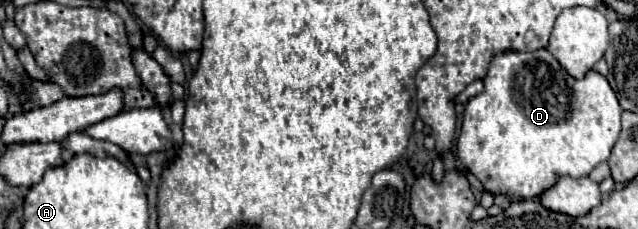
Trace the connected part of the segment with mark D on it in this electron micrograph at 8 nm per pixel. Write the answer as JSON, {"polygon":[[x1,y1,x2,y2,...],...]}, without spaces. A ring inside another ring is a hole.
{"polygon":[[505,50,501,54,497,54,491,64,489,64,489,70,483,78,483,92,469,98,467,106,465,106,465,112,463,112,463,126,461,126,461,132,459,132,459,138,457,138,457,156,459,160,465,164,465,168,491,192,491,194,507,194,507,196,513,196,513,198,535,198,539,196,543,190,547,190,549,186,553,186,561,176,573,176,573,178,579,178,579,176,587,176,599,162,605,162,611,154,611,148,613,144,617,142,619,138,619,130,621,130,621,106,617,102,617,96,615,92,611,90,609,82,605,76,601,76,599,72,595,70,589,70,581,80,569,76,561,66,559,62,547,52,547,50,535,50,535,52,517,52,517,50]]}

